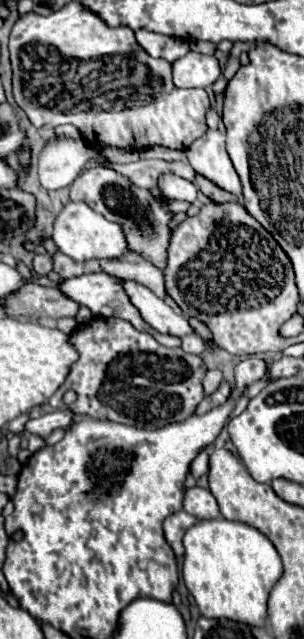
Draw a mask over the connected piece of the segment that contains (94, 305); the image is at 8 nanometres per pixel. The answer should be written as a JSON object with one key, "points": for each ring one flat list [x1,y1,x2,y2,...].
{"points":[[84,274,84,276,76,276,76,278,66,278,66,280,62,280,62,282,58,284,58,290,60,290,66,298,78,302,80,306,90,308,90,312,92,312,94,316,102,316,102,318,118,316,118,318,124,318,124,320,128,320,134,328,152,334,160,344,164,344,166,347,176,348,180,347,182,344,182,340,180,340,178,336,160,334,160,332,156,332,154,328,150,328,150,326,138,316,138,310,130,304,130,300,128,300,126,292,122,292,122,286,118,284,118,280,116,280,116,278,110,278,108,274]]}

